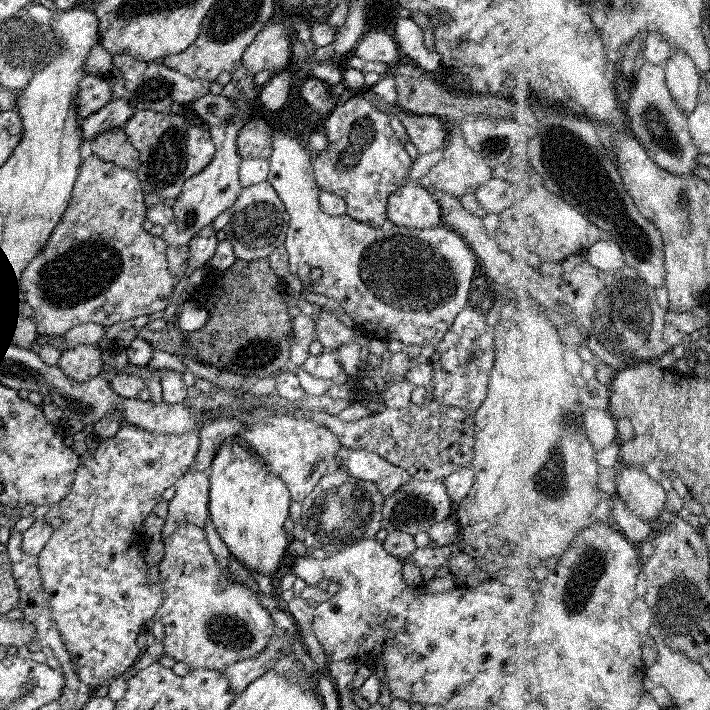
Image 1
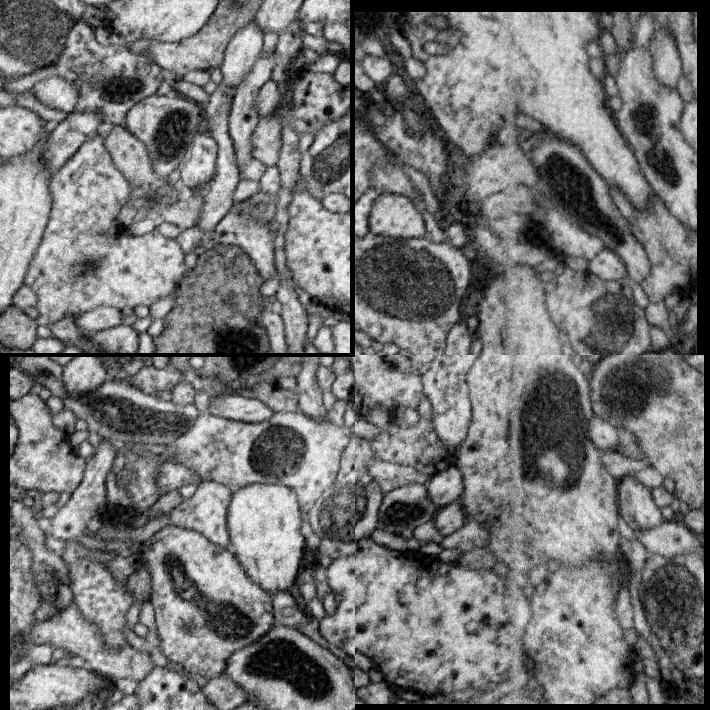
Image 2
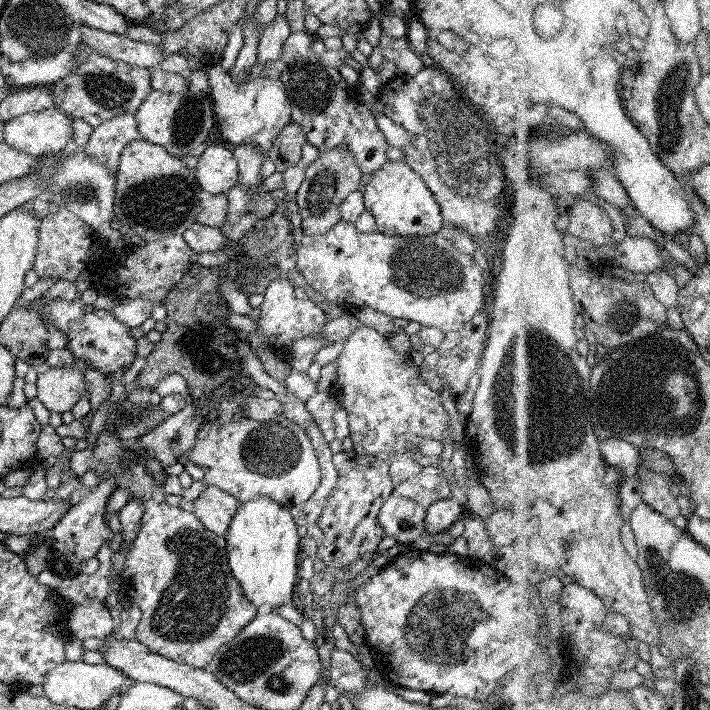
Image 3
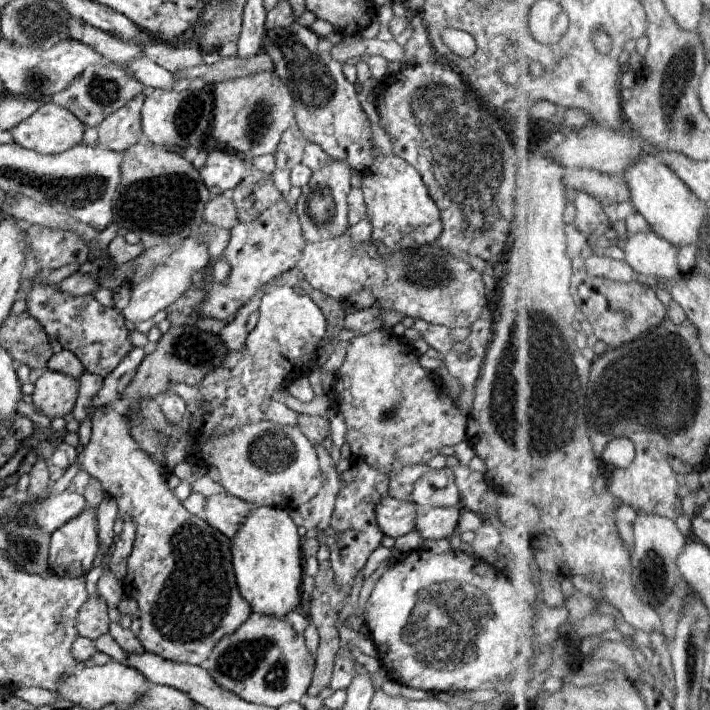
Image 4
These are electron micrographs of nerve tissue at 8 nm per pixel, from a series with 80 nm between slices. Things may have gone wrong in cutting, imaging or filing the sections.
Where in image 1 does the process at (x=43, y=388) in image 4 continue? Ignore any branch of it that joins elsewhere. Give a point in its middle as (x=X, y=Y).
(x=82, y=363)

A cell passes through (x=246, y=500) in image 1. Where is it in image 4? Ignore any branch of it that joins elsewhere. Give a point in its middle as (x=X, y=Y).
(x=266, y=551)

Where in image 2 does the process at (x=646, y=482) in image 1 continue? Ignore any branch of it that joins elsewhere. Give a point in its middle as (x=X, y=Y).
(x=640, y=510)

